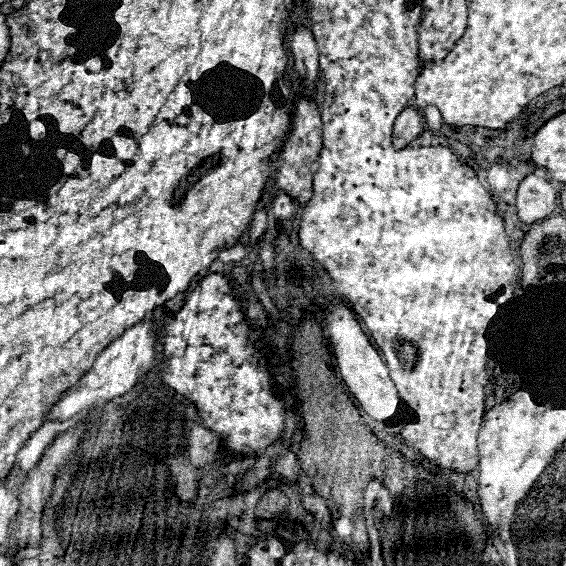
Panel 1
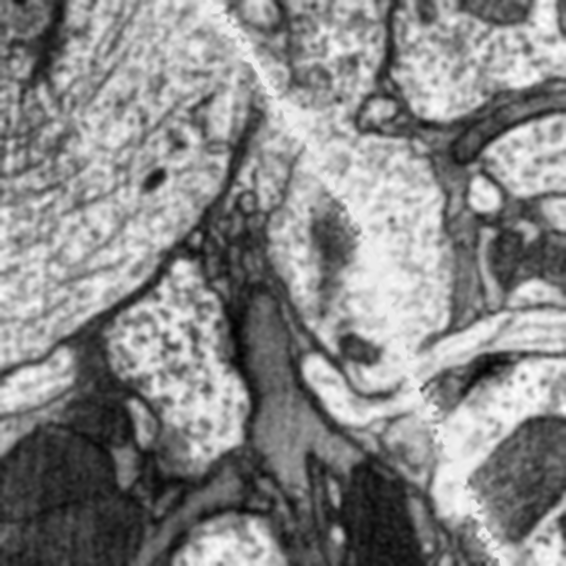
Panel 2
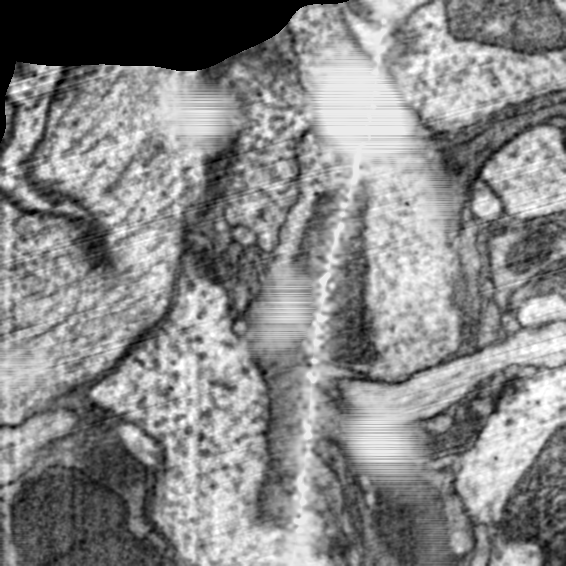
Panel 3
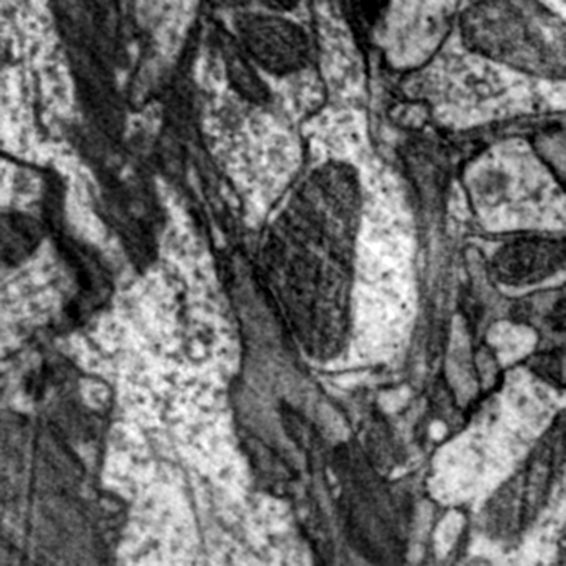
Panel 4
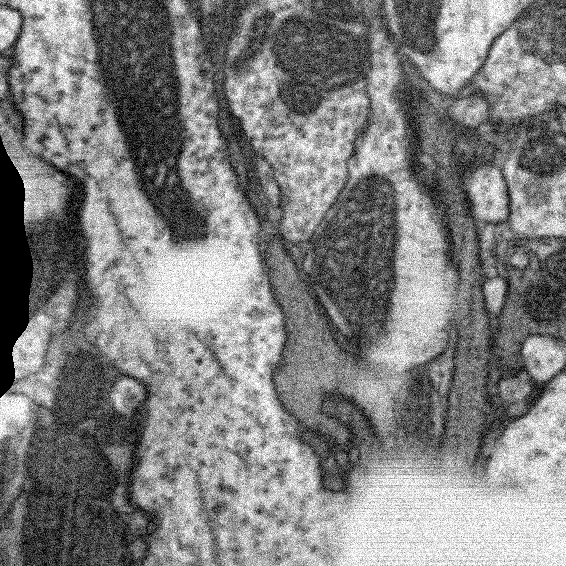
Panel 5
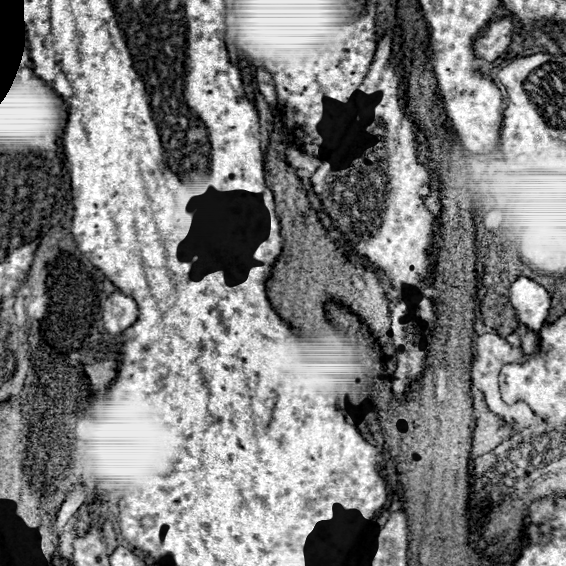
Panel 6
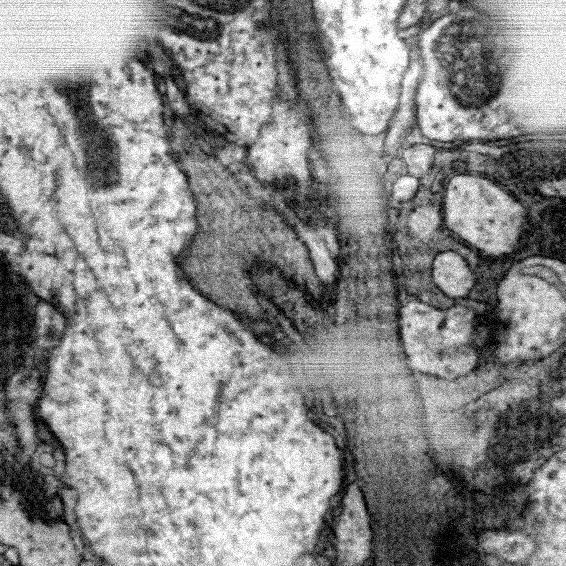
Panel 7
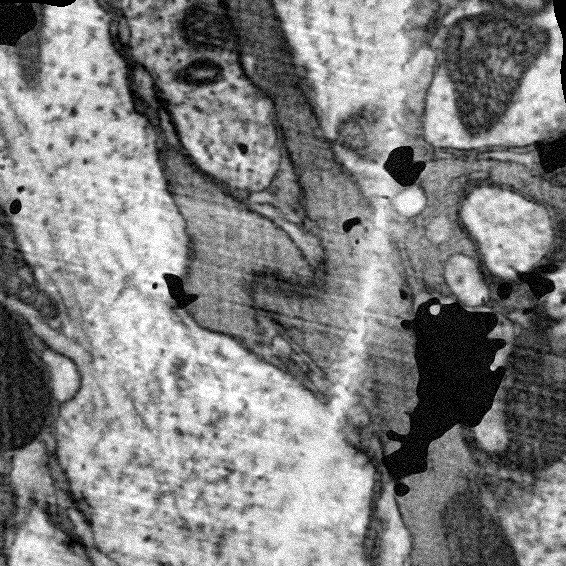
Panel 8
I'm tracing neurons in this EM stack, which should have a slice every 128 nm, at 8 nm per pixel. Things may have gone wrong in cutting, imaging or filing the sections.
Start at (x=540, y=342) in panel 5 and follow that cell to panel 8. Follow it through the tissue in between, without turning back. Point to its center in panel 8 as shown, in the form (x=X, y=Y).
(x=463, y=275)

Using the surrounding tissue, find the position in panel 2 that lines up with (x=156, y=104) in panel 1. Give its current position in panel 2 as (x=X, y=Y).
(x=132, y=100)

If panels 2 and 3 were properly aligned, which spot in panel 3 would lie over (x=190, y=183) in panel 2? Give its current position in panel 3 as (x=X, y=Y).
(x=192, y=226)

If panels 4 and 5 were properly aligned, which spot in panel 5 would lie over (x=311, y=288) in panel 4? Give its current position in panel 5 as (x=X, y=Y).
(x=358, y=298)

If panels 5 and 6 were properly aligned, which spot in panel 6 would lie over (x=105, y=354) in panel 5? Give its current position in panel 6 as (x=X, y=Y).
(x=105, y=281)

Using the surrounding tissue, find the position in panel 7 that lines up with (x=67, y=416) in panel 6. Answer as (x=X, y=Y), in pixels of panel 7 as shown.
(x=14, y=440)

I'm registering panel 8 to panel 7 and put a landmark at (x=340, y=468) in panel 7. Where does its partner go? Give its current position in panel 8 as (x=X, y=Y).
(x=373, y=485)

